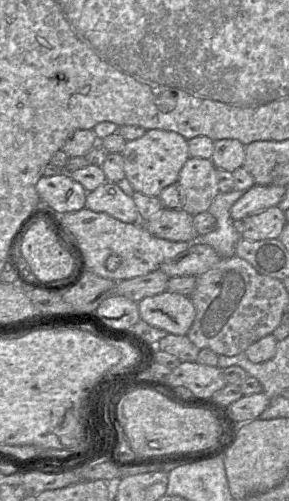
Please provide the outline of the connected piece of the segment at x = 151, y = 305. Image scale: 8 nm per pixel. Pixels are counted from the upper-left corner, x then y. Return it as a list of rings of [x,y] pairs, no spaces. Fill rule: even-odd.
[[[165,291],[138,302],[140,319],[170,334],[186,335],[196,315],[189,296]]]

